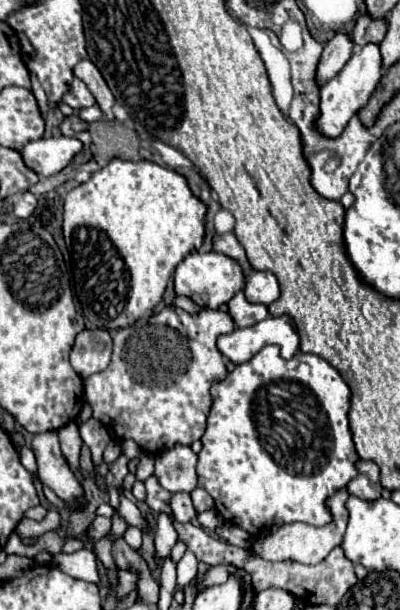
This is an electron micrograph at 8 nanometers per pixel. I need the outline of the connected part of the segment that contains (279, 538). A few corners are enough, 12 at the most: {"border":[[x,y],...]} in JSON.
{"border":[[347,490],[327,506],[333,522],[285,524],[251,544],[271,562],[319,564],[343,542]]}

